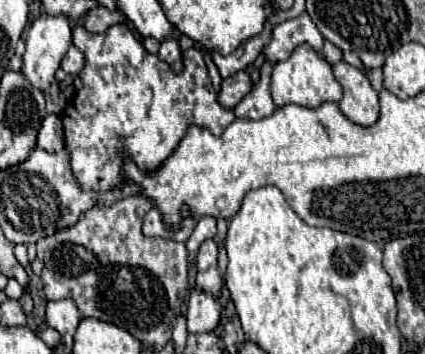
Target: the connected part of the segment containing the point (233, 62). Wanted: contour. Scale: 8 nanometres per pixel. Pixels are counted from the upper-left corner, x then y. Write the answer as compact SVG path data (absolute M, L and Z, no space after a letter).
M266 23L266 29L258 37L252 37L250 41L246 41L242 47L238 47L228 57L224 57L216 51L208 51L208 49L204 49L204 51L188 49L184 53L184 69L180 73L176 73L166 61L158 59L158 55L150 55L142 47L142 43L136 41L136 37L132 35L132 31L126 25L112 25L108 31L104 31L100 35L88 33L82 25L74 25L72 27L72 43L84 53L84 59L86 59L84 71L80 73L84 87L78 91L76 99L72 101L72 111L62 113L62 121L64 121L65 146L72 153L70 167L72 167L76 181L80 183L80 187L98 191L98 195L100 195L98 205L112 205L118 199L140 193L140 189L136 185L122 185L120 189L114 189L118 185L118 173L120 173L120 165L122 165L122 161L116 161L118 137L126 139L126 147L128 147L132 159L138 163L138 167L144 171L150 171L150 169L156 169L176 149L176 145L180 143L180 137L186 133L186 129L190 125L200 125L216 137L220 133L224 133L224 129L236 119L236 115L232 109L224 109L218 103L218 97L212 89L208 69L204 63L204 53L212 55L212 61L218 67L222 77L230 77L232 73L244 71L250 63L254 63L254 59L258 57L262 47L268 45L268 41L270 41L270 25Z

